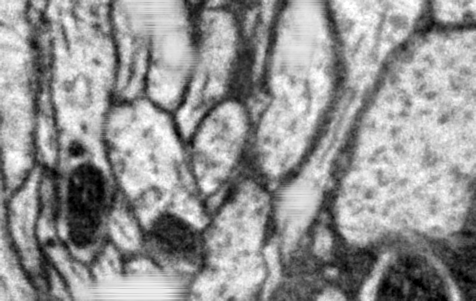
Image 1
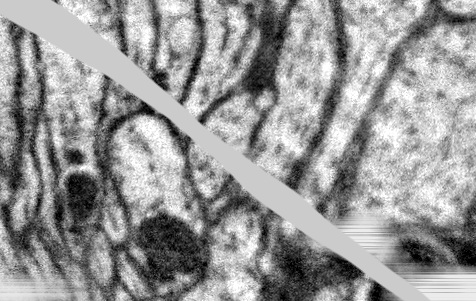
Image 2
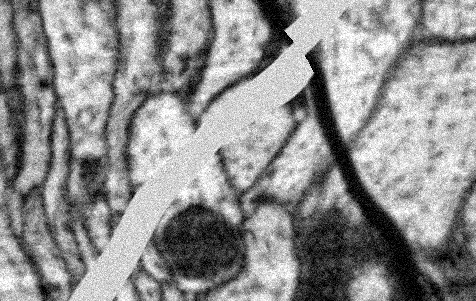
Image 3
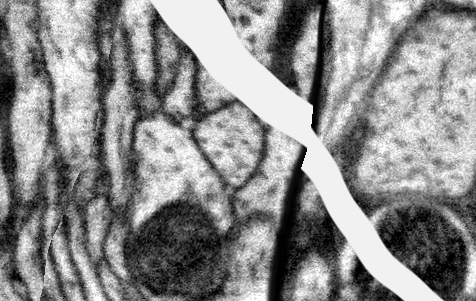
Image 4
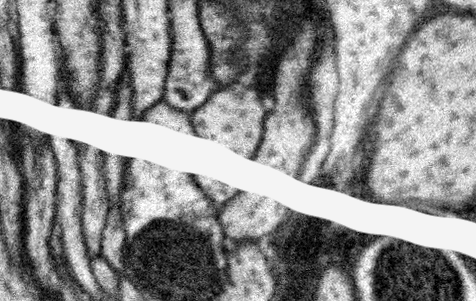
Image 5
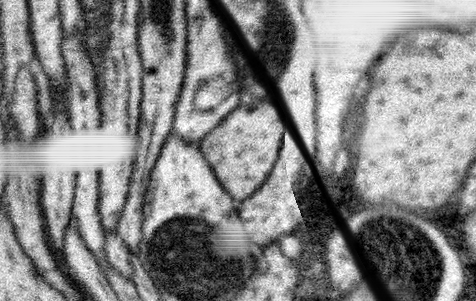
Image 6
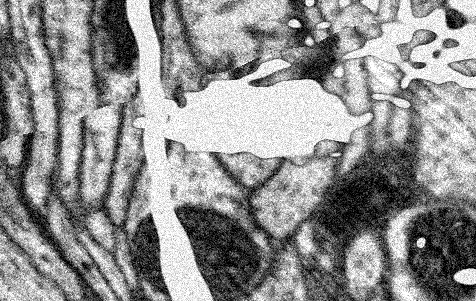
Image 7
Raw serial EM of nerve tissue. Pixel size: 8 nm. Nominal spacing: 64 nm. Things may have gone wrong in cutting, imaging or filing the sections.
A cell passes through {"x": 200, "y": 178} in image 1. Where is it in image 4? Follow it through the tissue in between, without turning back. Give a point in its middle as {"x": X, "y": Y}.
{"x": 230, "y": 141}

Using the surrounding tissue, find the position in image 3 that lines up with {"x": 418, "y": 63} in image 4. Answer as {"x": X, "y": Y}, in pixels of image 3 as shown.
{"x": 411, "y": 98}

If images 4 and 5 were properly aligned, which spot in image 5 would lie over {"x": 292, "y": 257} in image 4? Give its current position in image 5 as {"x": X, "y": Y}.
{"x": 314, "y": 276}

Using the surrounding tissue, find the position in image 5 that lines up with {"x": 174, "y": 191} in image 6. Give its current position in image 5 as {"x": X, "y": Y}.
{"x": 155, "y": 197}

